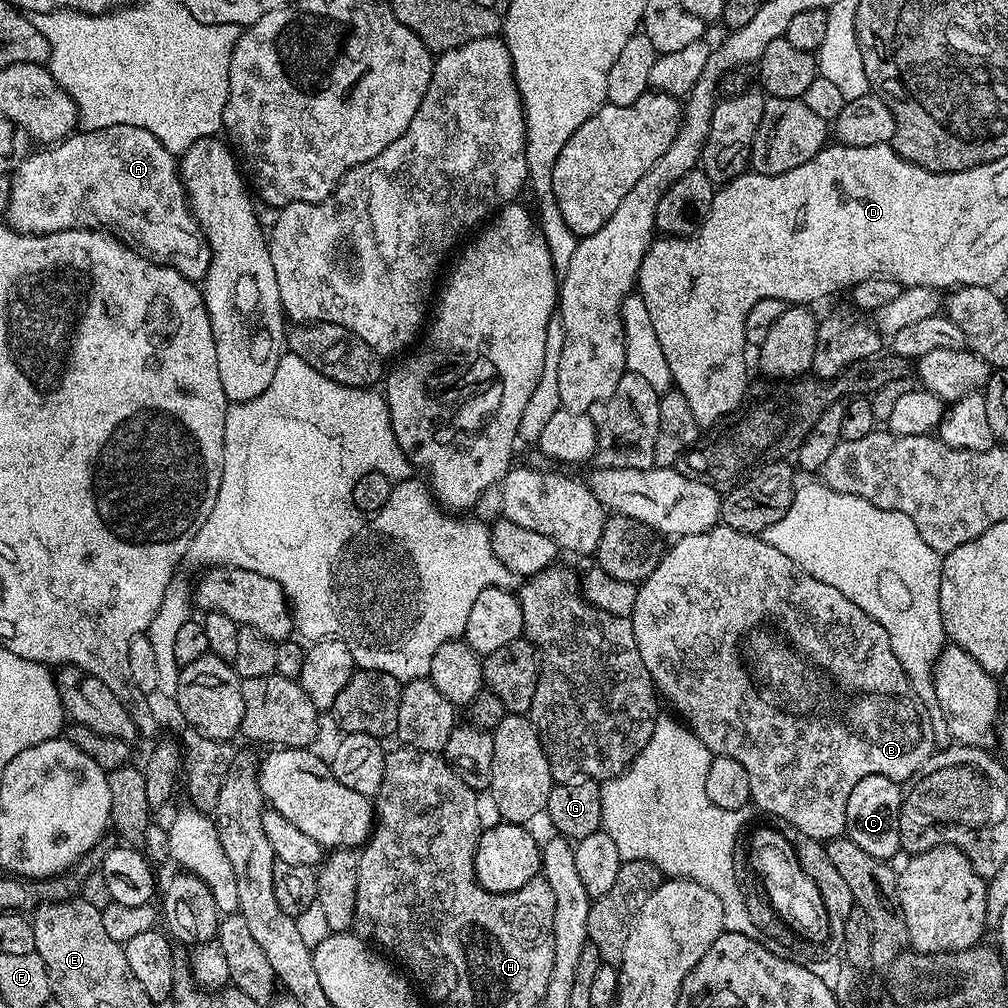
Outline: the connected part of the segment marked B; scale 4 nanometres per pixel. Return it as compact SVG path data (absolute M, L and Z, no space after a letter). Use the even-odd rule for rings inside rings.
M721 522L705 532L679 537L673 544L676 545L663 553L657 568L639 585L630 617L638 650L646 662L646 670L652 675L657 693L681 712L679 715L683 723L712 751L713 757L736 759L746 768L753 805L757 804L776 820L787 820L792 826L798 826L802 834L810 834L810 838L821 842L845 835L848 827L846 804L850 802L850 790L854 790L862 778L878 774L897 782L908 781L934 753L932 725L926 716L924 720L922 705L913 693L906 670L902 670L902 662L894 658L886 630L882 630L882 626L878 626L870 614L854 606L846 594L806 574L806 570L786 558L782 550L774 550L774 546L770 546L759 535L739 532Z

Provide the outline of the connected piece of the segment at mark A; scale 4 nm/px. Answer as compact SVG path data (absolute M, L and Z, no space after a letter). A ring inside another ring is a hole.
M106 126L105 128L98 128L95 130L80 130L75 134L64 137L63 140L45 147L44 152L36 152L33 154L29 160L24 160L20 165L16 168L16 173L11 173L10 179L12 181L12 185L10 186L10 190L8 191L8 211L6 213L6 224L7 227L14 229L16 232L24 232L27 236L42 236L46 232L65 232L66 230L70 230L71 228L91 228L93 230L107 230L111 235L115 236L117 240L125 243L128 247L133 248L135 252L139 252L142 256L147 256L148 259L153 260L155 264L167 264L169 268L173 268L174 270L178 270L187 280L191 280L193 282L203 281L204 275L206 274L206 270L210 266L210 262L212 261L212 251L208 248L208 242L204 238L204 233L200 231L200 227L196 225L196 220L192 216L192 213L186 203L186 195L183 184L181 183L181 176L178 171L178 160L173 153L170 153L166 150L166 146L162 146L162 142L158 142L158 138L154 138L154 134L150 134L150 130L142 130L138 126Z

